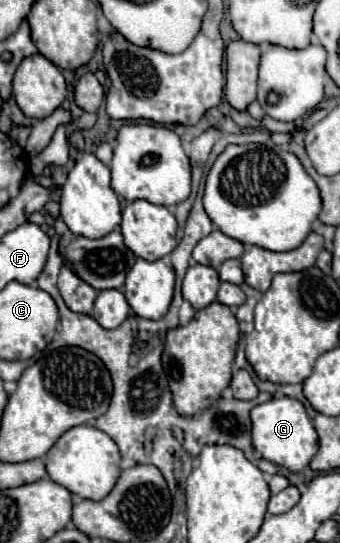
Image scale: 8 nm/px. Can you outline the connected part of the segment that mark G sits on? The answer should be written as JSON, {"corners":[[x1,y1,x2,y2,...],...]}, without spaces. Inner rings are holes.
{"corners":[[273,398,251,410,251,440,253,448,269,462,293,472,301,472,317,452,317,432,305,412,305,406,295,398]]}

